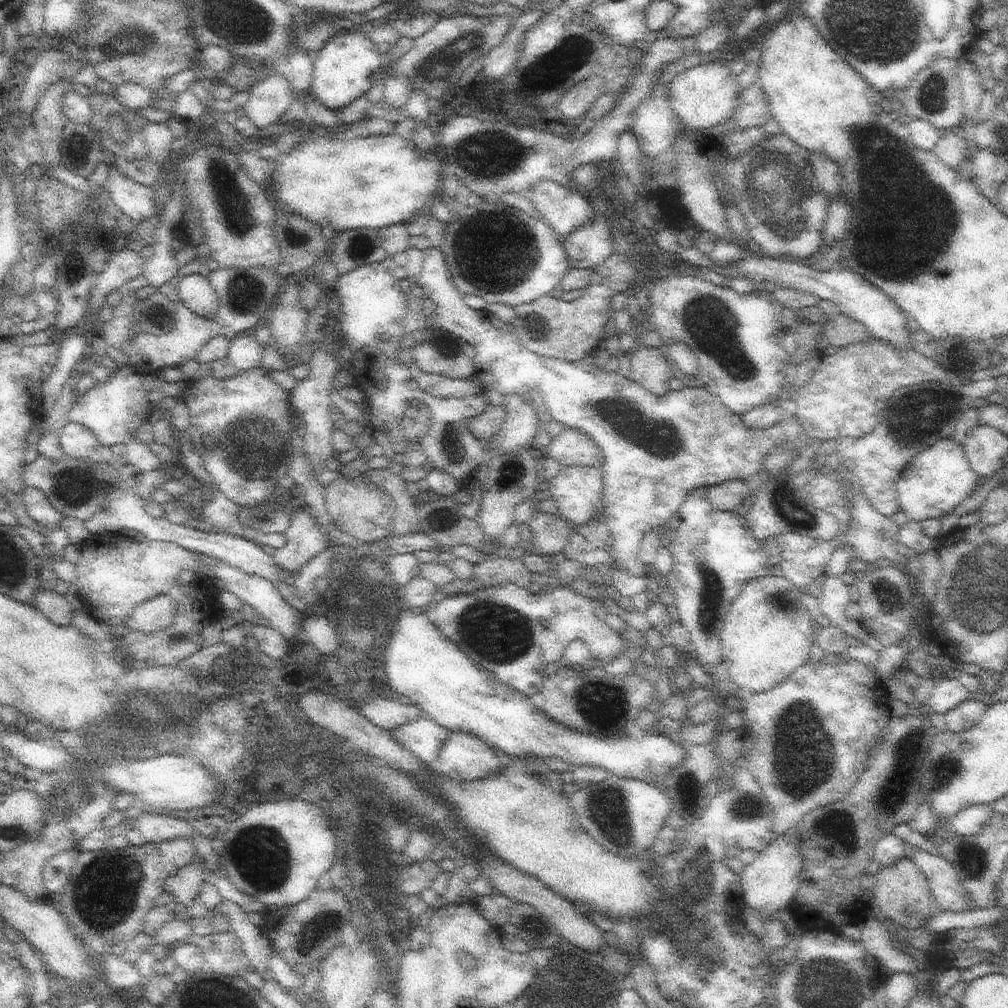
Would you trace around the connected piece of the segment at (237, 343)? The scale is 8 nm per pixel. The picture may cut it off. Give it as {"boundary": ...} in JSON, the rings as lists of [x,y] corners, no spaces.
{"boundary":[[[247,332],[231,342],[228,358],[242,372],[254,370],[262,365],[265,348],[266,346],[262,346],[252,332]]]}

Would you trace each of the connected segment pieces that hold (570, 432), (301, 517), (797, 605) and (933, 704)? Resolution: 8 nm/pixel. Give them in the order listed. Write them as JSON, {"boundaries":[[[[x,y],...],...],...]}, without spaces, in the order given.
{"boundaries":[[[[566,427],[560,435],[554,437],[545,453],[546,456],[558,462],[561,468],[587,465],[600,469],[600,466],[604,464],[604,454],[598,448],[598,444],[595,444],[586,432],[572,427]]],[[[306,502],[289,515],[290,527],[285,531],[286,544],[273,556],[276,566],[298,574],[312,558],[333,546],[318,520],[310,513]]],[[[760,576],[744,584],[740,596],[734,598],[728,614],[722,620],[720,636],[720,650],[722,650],[722,665],[725,666],[729,677],[737,689],[748,688],[753,692],[767,692],[774,688],[774,684],[784,682],[794,670],[810,662],[810,651],[814,645],[818,626],[815,623],[815,614],[802,605],[800,592],[788,578],[780,576]]],[[[942,675],[935,678],[932,696],[928,698],[924,712],[945,716],[946,712],[960,706],[966,700],[983,701],[987,696],[992,696],[992,694],[983,694],[981,691],[969,692],[957,679],[952,680]]]]}

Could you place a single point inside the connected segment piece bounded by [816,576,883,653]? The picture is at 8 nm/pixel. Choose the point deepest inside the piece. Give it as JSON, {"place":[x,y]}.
{"place":[834,596]}

